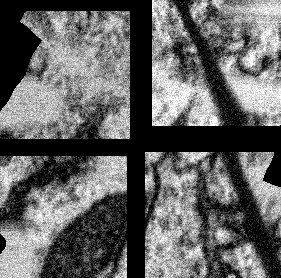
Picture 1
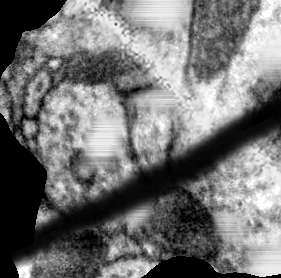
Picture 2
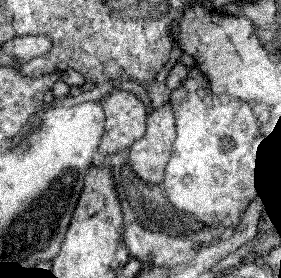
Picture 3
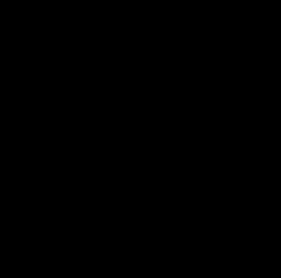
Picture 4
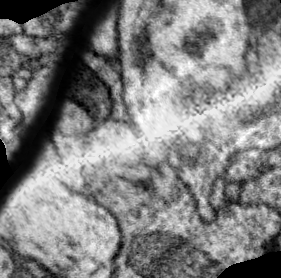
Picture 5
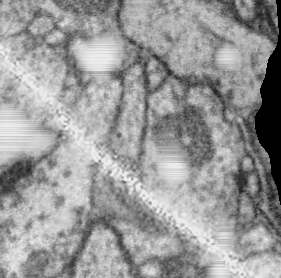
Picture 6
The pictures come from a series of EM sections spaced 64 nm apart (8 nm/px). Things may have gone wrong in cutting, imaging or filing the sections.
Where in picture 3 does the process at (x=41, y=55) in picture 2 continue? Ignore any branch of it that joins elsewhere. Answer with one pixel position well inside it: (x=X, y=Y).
(x=165, y=251)

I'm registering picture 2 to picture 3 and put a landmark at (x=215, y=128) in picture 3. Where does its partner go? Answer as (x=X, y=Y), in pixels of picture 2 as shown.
(x=98, y=183)

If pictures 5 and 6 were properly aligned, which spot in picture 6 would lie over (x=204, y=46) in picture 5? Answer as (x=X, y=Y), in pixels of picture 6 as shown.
(x=13, y=216)

